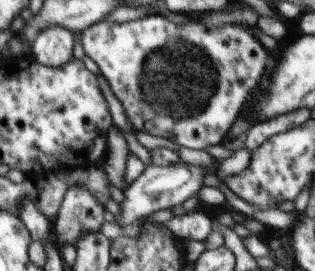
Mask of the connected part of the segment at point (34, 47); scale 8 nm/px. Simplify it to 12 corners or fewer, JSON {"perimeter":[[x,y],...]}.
{"perimeter":[[45,28],[31,44],[31,58],[48,67],[74,59],[74,33]]}

